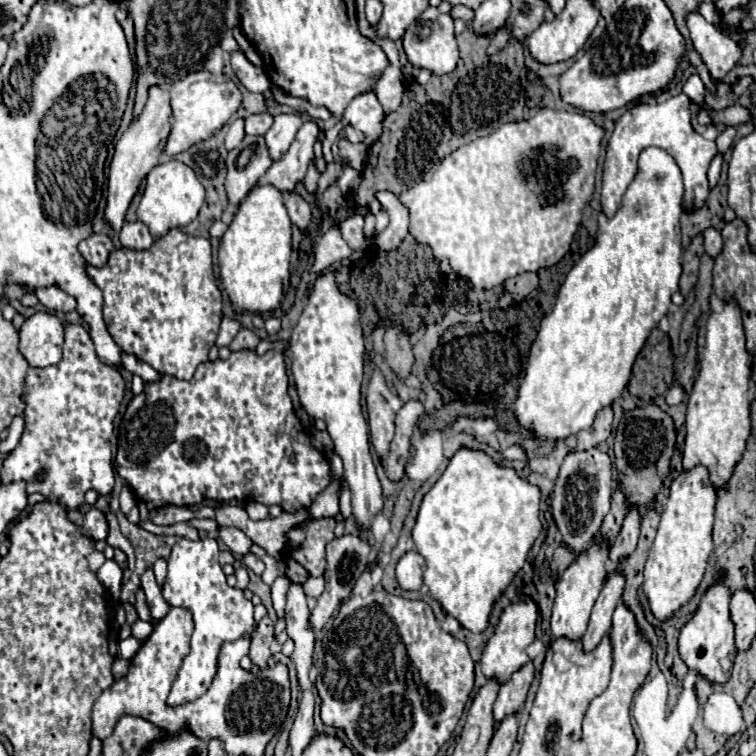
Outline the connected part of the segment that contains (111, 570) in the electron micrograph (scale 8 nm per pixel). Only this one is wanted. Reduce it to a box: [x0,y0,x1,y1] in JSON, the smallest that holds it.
[98,560,122,602]

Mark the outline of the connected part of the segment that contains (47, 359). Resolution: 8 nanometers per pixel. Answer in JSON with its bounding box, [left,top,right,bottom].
[18,312,64,368]

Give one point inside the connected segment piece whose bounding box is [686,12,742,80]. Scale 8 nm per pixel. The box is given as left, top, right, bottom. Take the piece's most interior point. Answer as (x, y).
(720, 53)

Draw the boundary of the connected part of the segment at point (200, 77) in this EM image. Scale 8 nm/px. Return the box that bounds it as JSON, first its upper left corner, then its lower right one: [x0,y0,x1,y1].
[164,70,242,156]

